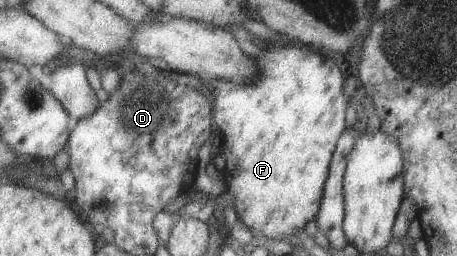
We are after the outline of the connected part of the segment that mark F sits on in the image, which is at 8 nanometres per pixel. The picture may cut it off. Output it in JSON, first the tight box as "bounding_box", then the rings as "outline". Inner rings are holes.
{"bounding_box":[210,44,349,239],"outline":[[[291,44],[290,46],[276,46],[272,50],[262,52],[262,56],[258,56],[257,61],[259,62],[259,78],[255,79],[254,86],[236,86],[236,83],[224,79],[216,79],[211,83],[210,94],[214,101],[213,115],[216,129],[222,133],[222,152],[227,160],[224,173],[228,193],[234,202],[234,209],[238,219],[247,226],[252,234],[260,231],[268,238],[284,239],[292,236],[296,230],[304,229],[304,226],[310,220],[316,220],[316,216],[320,212],[324,198],[324,187],[331,171],[331,162],[333,161],[335,150],[339,146],[340,137],[347,130],[346,126],[348,126],[346,124],[346,110],[348,110],[349,98],[344,90],[346,78],[340,72],[340,68],[338,68],[338,64],[334,60],[324,58],[322,54],[310,52],[308,48],[298,48],[298,46]]]}

